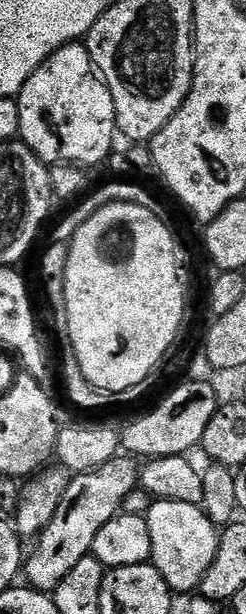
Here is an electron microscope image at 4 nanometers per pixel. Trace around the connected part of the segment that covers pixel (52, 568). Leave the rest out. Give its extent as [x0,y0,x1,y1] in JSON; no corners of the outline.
[22,456,138,592]

